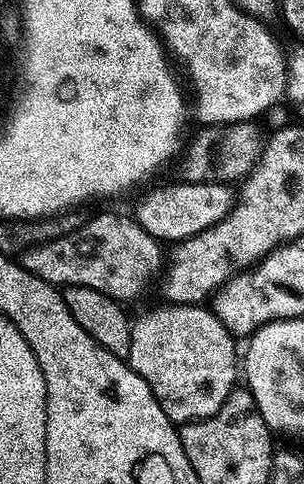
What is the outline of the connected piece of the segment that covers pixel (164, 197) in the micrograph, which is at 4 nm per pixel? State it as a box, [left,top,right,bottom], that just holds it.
[134,181,238,243]

